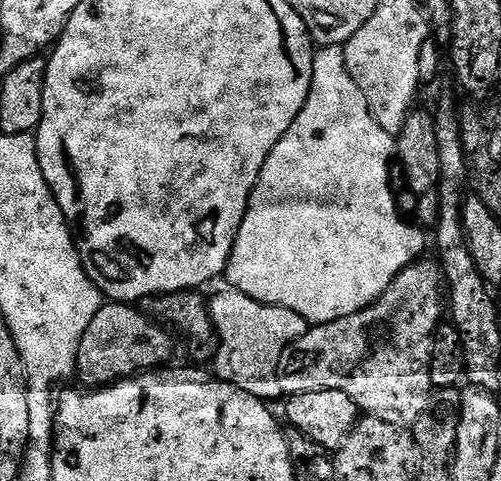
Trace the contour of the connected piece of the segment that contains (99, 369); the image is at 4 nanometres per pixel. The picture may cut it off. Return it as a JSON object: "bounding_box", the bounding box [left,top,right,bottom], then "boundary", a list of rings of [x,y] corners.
{"bounding_box":[75,301,176,388],"boundary":[[[105,301],[78,344],[75,377],[84,388],[111,386],[113,382],[163,367],[176,354],[173,331],[153,320],[143,309],[127,302]]]}

